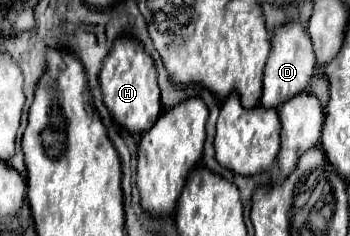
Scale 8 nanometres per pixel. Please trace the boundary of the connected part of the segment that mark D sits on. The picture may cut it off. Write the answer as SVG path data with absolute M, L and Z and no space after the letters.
M289 23L279 27L271 39L271 53L269 53L265 77L263 77L261 105L265 109L277 109L291 97L307 91L309 79L313 77L313 69L315 69L315 51L313 51L311 37L303 29L303 25Z

